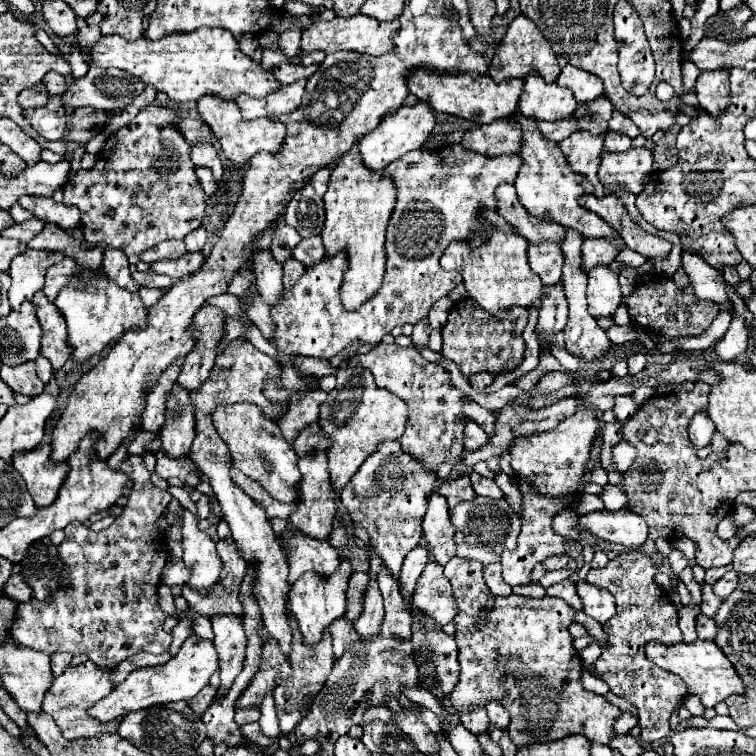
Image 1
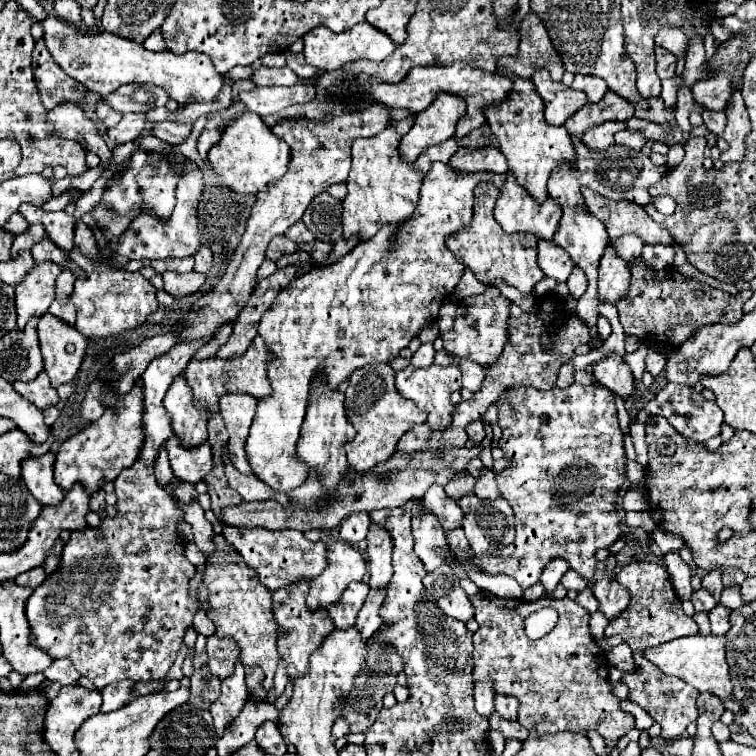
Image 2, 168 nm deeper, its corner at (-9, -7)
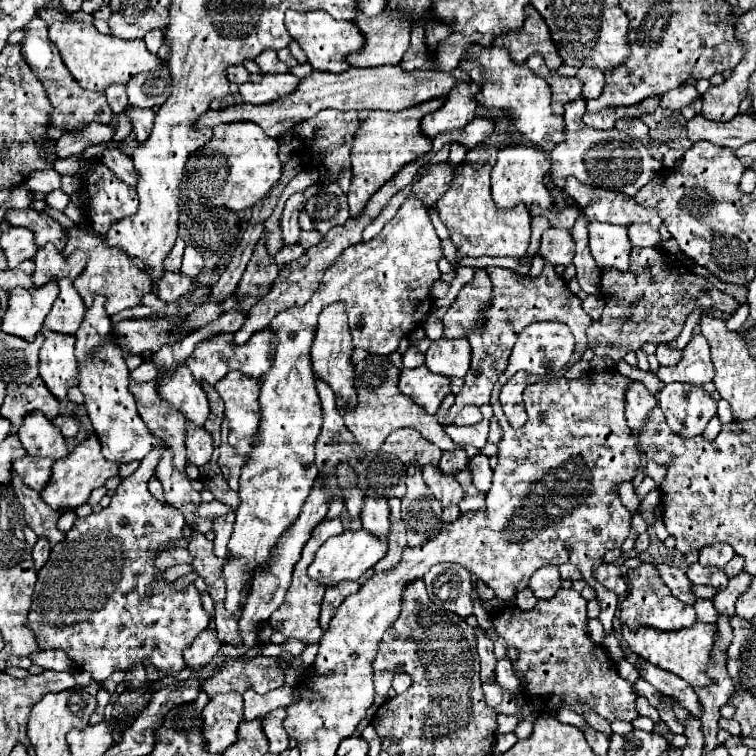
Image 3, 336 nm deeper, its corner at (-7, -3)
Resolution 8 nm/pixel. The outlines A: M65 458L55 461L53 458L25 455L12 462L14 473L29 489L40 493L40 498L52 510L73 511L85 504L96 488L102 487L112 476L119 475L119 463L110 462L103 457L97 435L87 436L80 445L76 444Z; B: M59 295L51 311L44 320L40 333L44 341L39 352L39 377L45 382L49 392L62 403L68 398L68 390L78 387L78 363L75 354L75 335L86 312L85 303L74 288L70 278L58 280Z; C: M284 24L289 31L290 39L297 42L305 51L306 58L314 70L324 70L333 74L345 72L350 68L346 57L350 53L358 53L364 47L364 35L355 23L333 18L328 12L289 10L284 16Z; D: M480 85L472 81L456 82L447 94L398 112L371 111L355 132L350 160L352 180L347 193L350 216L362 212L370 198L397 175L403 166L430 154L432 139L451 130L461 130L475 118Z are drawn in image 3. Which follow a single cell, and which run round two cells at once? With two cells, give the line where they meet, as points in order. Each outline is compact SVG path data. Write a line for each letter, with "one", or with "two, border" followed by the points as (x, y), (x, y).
A: two, border (55, 461), (51, 467), (50, 477), (44, 488), (39, 492)
B: two, border (44, 325), (53, 331), (73, 335)
C: one
D: two, border (446, 95), (438, 108), (426, 114), (420, 121), (422, 133), (431, 139)

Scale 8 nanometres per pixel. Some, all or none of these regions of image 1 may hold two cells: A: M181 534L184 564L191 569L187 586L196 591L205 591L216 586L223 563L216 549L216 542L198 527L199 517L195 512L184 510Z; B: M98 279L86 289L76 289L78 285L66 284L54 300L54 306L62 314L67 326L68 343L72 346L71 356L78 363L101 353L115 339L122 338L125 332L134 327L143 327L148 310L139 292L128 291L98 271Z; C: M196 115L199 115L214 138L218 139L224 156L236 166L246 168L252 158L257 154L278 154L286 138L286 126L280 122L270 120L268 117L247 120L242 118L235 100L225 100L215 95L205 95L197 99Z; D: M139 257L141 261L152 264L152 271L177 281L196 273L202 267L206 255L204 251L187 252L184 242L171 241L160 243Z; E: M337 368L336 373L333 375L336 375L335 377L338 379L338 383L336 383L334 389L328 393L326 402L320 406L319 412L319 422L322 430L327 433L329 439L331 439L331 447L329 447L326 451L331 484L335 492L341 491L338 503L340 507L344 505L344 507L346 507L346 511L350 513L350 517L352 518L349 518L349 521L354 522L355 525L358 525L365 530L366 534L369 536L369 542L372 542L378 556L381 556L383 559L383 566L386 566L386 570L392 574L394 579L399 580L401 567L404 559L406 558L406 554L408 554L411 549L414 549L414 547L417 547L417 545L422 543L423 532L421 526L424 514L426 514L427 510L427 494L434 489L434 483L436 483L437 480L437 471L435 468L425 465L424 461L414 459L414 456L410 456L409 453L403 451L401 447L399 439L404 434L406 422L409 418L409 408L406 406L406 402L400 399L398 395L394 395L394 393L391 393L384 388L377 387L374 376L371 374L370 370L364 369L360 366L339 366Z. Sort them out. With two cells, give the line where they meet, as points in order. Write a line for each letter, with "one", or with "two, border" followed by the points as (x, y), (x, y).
A: one
B: one
C: one
D: two, border (187, 252), (180, 257), (157, 260), (152, 264)
E: two, border (398, 439), (384, 439), (341, 490)

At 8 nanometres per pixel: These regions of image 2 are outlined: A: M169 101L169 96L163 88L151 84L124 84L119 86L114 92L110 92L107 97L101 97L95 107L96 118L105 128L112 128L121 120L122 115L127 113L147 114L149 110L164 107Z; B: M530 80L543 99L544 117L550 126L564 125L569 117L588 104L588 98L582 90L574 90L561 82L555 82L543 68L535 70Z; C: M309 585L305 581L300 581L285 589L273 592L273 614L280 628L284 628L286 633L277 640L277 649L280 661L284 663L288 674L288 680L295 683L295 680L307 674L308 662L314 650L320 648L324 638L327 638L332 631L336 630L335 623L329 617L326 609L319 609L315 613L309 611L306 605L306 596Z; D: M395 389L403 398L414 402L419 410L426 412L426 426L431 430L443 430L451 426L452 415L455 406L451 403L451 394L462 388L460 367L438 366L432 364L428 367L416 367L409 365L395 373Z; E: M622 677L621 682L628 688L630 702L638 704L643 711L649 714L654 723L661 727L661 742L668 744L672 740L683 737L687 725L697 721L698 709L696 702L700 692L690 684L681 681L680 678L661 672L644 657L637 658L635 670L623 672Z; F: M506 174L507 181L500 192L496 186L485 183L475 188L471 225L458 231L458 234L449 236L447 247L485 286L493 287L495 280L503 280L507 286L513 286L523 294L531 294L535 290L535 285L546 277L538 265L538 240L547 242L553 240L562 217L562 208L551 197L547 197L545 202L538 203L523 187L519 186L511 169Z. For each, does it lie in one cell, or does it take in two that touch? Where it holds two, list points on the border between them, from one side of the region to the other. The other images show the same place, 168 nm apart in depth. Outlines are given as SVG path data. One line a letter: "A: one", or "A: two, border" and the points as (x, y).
A: two, border (99, 100), (110, 107), (121, 115)
B: one
C: one
D: one
E: one
F: two, border (499, 192), (494, 204), (493, 217), (500, 227), (507, 233), (532, 233), (538, 239)

